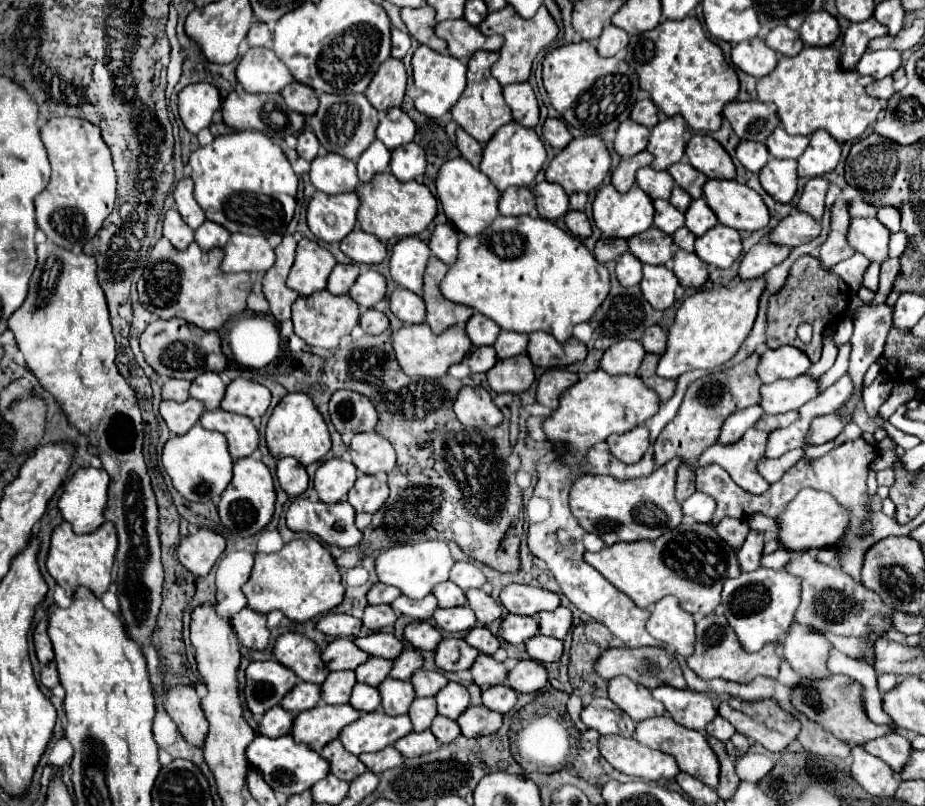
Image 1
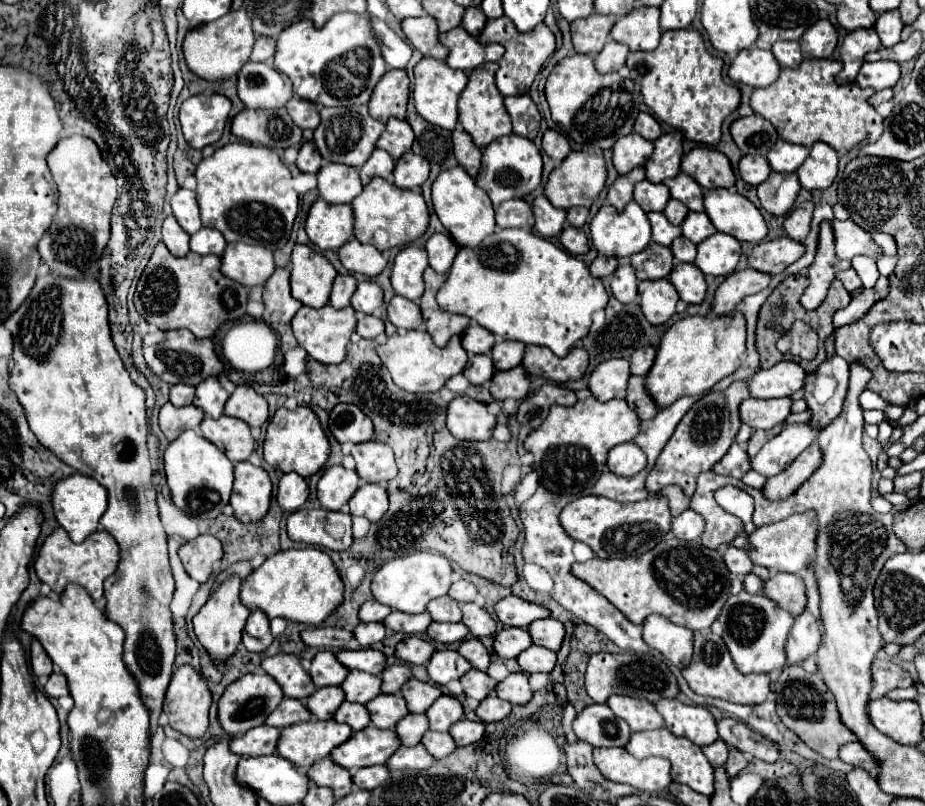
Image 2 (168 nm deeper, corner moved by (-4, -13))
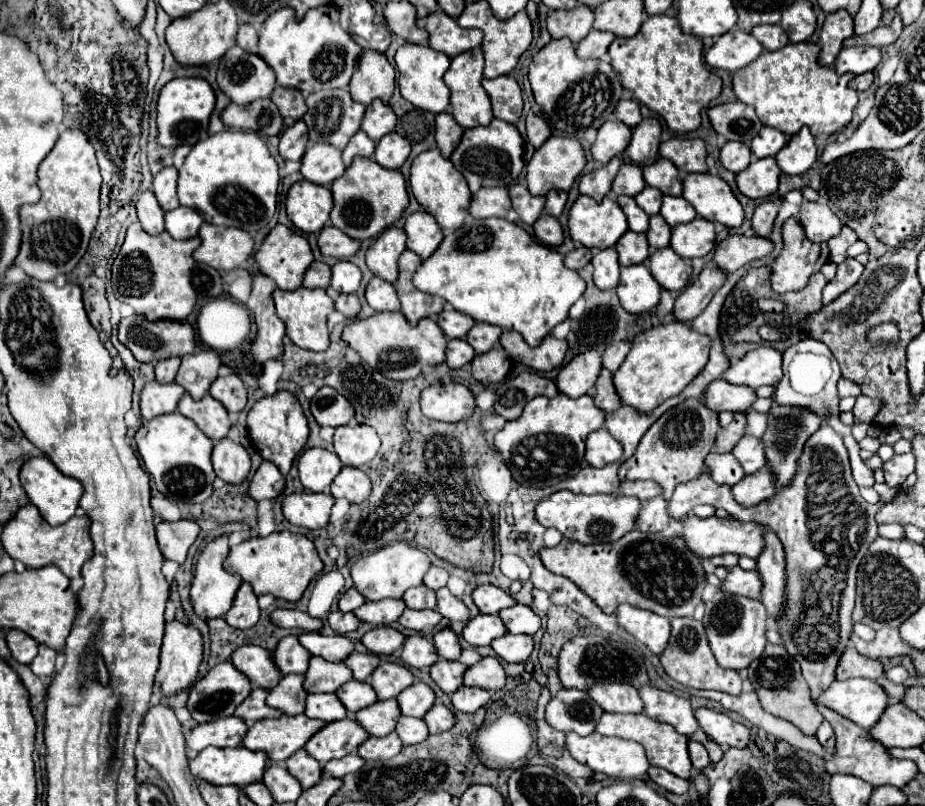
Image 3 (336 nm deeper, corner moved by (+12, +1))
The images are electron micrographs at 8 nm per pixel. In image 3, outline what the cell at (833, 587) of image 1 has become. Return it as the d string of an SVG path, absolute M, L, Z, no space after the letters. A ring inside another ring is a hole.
M732 567L728 571L728 577L720 583L720 589L726 593L744 595L750 599L760 599L760 575L756 571L744 571L740 567Z

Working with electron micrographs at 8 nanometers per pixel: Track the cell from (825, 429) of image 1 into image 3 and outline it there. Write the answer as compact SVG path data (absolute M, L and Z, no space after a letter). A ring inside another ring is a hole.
M764 465L764 469L760 469L760 473L746 475L742 481L738 481L732 487L732 493L734 493L736 501L740 501L746 507L772 497L774 495L772 493L772 469L768 469L768 465Z

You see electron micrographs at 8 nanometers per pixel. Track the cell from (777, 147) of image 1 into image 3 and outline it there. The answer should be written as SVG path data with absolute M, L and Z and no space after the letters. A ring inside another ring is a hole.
M762 127L760 133L752 139L750 149L756 157L776 155L786 145L786 135L774 127Z

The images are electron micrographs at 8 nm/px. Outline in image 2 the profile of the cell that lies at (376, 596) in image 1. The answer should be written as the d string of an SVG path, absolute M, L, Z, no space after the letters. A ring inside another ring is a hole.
M368 599L366 603L362 603L358 617L364 623L376 623L376 621L382 621L390 611L392 611L390 607L384 607L382 603L376 603L376 599Z

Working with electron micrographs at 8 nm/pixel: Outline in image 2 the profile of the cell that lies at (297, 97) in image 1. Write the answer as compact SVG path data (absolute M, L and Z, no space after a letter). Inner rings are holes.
M292 97L292 99L286 103L286 109L288 109L288 115L292 117L292 121L294 121L300 129L312 129L312 131L314 131L314 129L320 125L318 105L308 103L306 99Z

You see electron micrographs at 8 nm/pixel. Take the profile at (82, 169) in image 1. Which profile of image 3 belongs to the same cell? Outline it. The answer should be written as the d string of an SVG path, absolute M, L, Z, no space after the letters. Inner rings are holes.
M80 129L62 131L52 153L48 153L38 167L38 187L42 191L40 201L36 205L24 205L20 211L24 233L14 263L22 267L26 275L38 281L52 281L74 269L86 253L90 235L98 221L100 183L100 169L88 137Z

